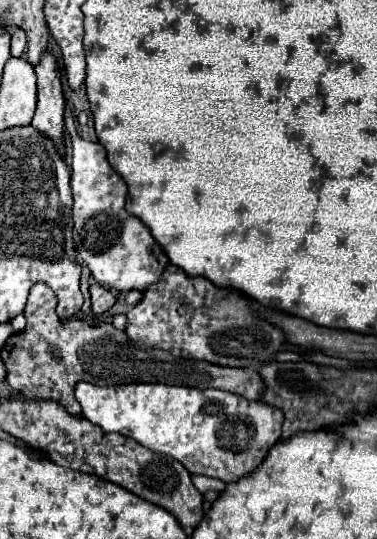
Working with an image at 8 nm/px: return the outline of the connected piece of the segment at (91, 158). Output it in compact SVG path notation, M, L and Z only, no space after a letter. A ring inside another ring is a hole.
M65 99L64 112L65 128L72 138L74 144L74 154L72 154L72 222L74 222L74 244L78 246L78 254L82 260L88 264L92 276L100 284L108 284L116 290L146 290L152 282L160 278L164 268L168 266L168 258L160 244L152 238L148 226L140 222L136 216L128 214L124 204L126 204L126 182L116 170L112 170L110 162L106 160L106 150L98 142L88 142L78 136L72 112Z

